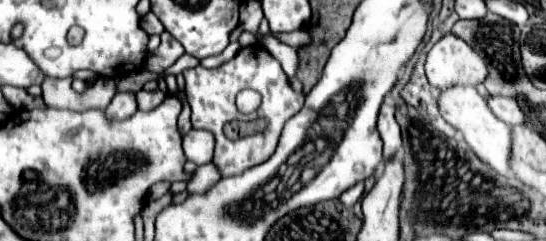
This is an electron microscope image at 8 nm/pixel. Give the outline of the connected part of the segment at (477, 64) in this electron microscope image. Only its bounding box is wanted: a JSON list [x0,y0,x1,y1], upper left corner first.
[425,34,487,88]

